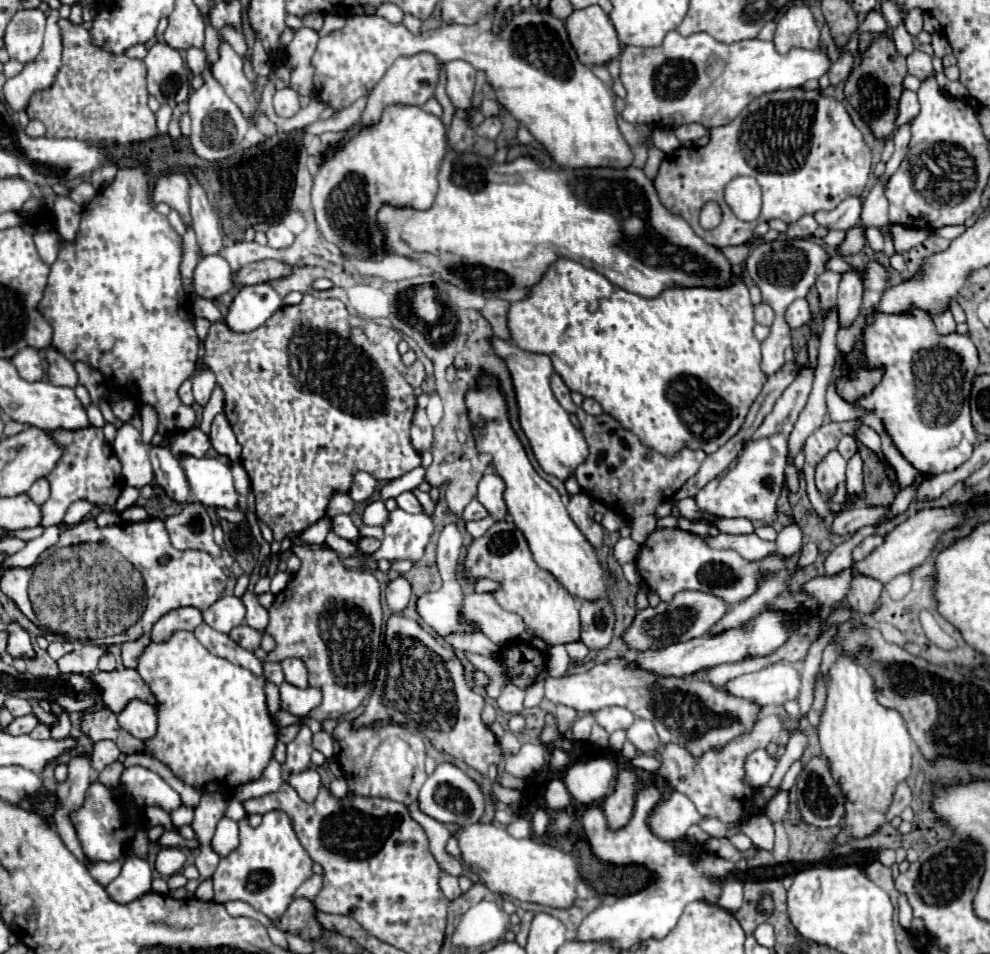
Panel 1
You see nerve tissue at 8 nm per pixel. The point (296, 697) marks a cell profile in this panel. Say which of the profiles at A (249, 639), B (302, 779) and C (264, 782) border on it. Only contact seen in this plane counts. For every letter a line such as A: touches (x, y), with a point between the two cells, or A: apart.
A: apart
B: apart
C: apart

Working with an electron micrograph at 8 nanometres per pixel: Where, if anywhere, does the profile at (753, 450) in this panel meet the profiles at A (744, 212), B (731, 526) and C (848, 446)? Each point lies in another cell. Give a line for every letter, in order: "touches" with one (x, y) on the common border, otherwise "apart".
A: apart
B: touches (735, 517)
C: apart

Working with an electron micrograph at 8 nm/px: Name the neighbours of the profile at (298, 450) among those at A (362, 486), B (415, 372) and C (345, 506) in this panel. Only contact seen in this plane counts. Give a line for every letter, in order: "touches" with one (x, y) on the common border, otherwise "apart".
A: touches (362, 471)
B: touches (407, 379)
C: touches (331, 497)

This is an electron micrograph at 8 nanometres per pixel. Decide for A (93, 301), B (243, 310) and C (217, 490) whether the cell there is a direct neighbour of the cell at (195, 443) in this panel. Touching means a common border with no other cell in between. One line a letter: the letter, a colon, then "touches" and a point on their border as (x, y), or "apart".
A: touches (187, 429)
B: apart
C: touches (193, 454)

